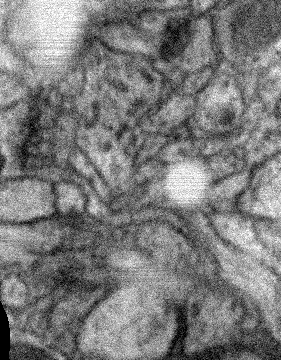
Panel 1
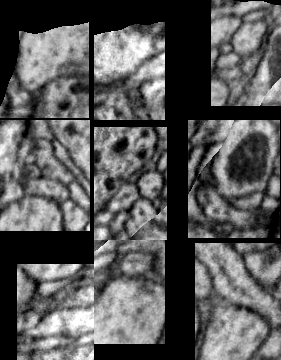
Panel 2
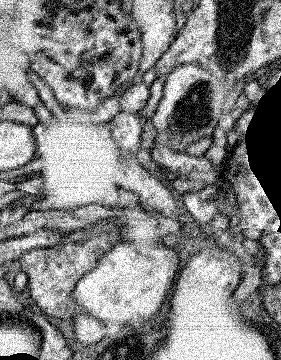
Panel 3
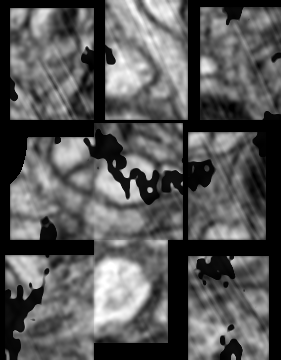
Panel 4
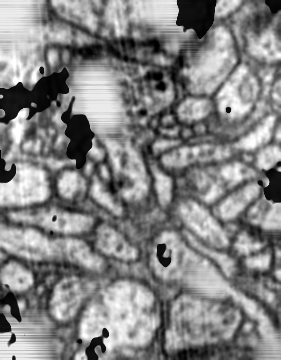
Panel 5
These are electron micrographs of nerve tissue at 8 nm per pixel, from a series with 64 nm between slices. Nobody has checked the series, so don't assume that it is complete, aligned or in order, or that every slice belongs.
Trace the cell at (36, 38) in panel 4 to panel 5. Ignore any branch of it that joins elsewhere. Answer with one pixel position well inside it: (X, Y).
(236, 99)

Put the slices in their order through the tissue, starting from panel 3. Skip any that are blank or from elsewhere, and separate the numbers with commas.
3, 2, 4, 1, 5

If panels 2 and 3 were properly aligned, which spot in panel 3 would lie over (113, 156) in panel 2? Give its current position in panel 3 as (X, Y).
(101, 66)

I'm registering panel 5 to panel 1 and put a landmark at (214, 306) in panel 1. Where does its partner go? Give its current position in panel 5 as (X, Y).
(204, 306)

